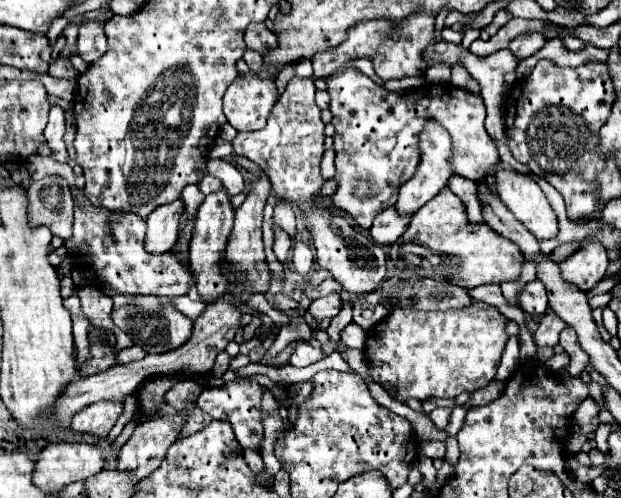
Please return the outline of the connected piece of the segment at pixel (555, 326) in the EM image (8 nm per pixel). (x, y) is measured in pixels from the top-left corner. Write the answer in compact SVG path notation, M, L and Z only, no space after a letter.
M547 313L541 323L539 323L539 329L533 333L533 339L535 339L535 345L537 347L555 347L559 343L559 333L567 327L567 323L557 317L555 313Z

